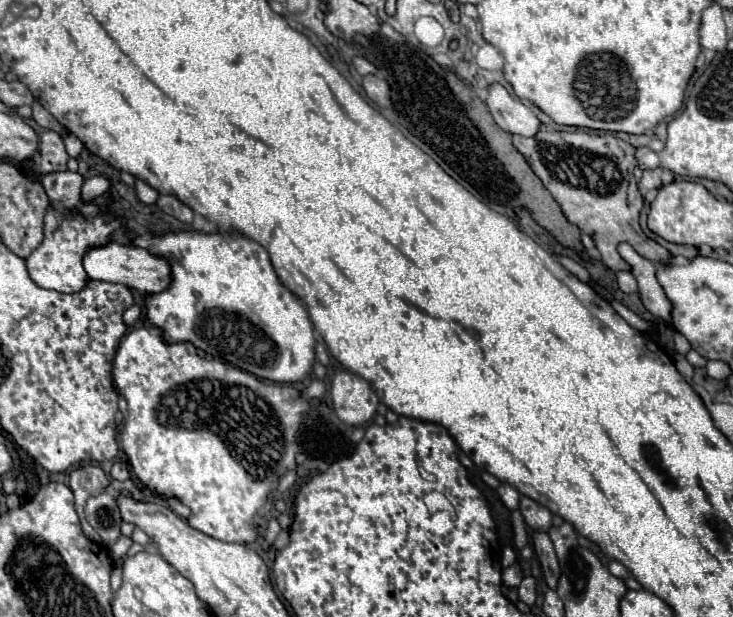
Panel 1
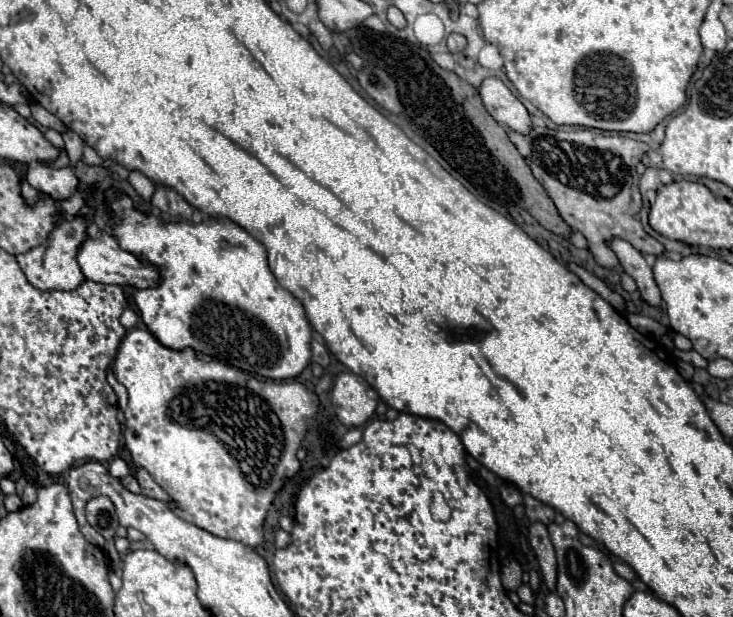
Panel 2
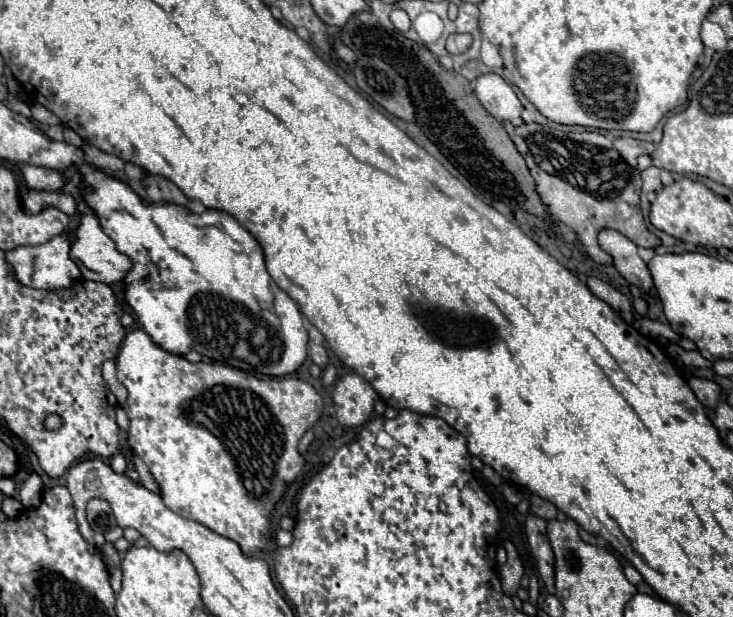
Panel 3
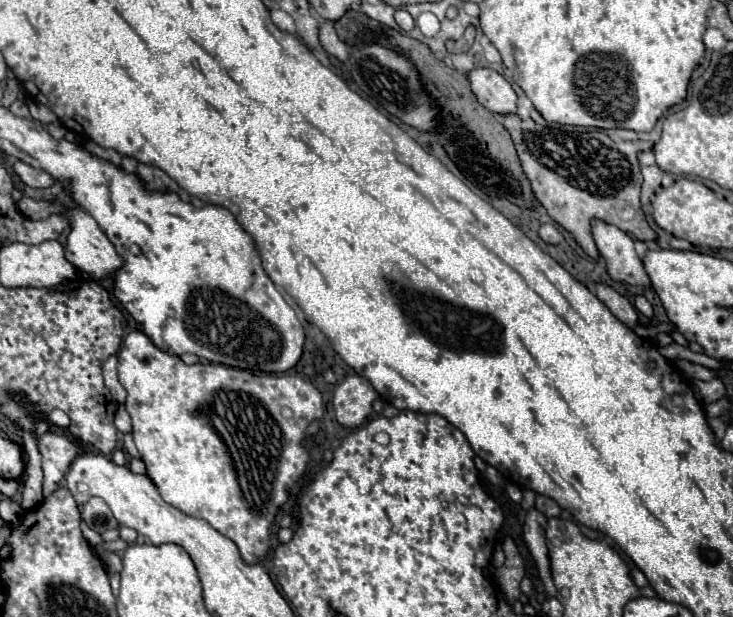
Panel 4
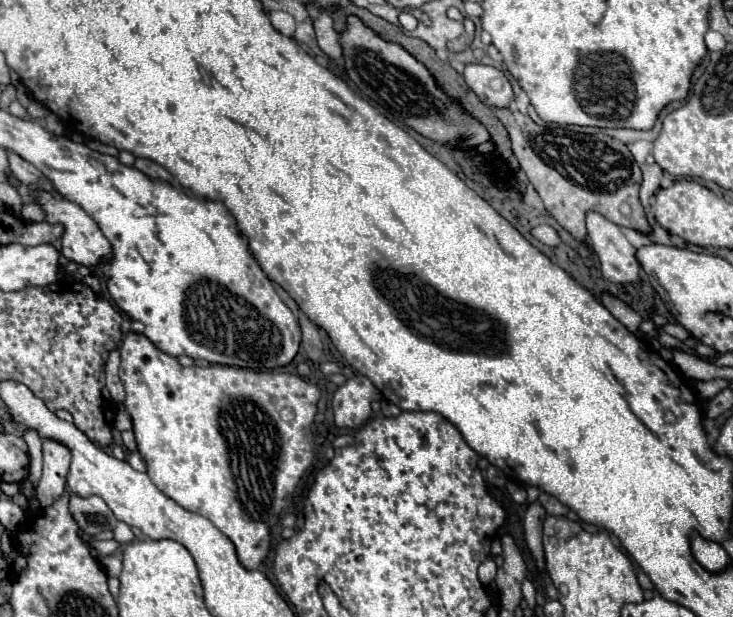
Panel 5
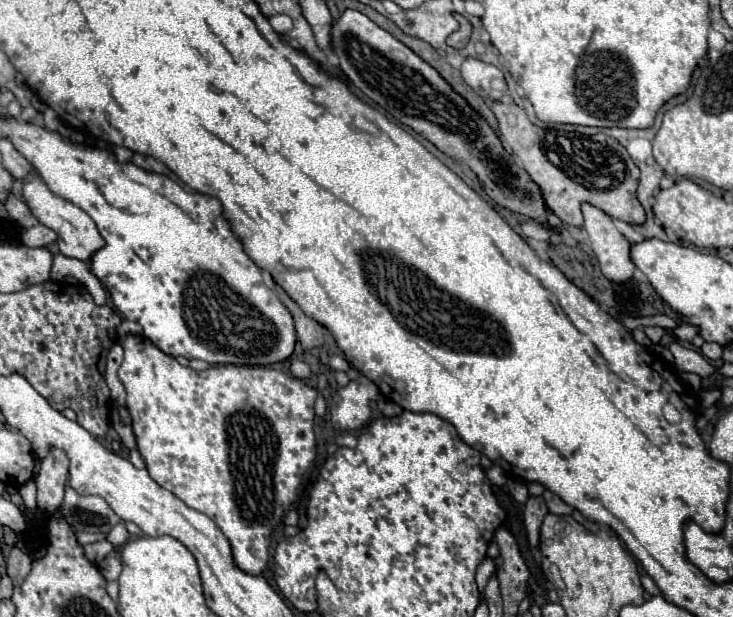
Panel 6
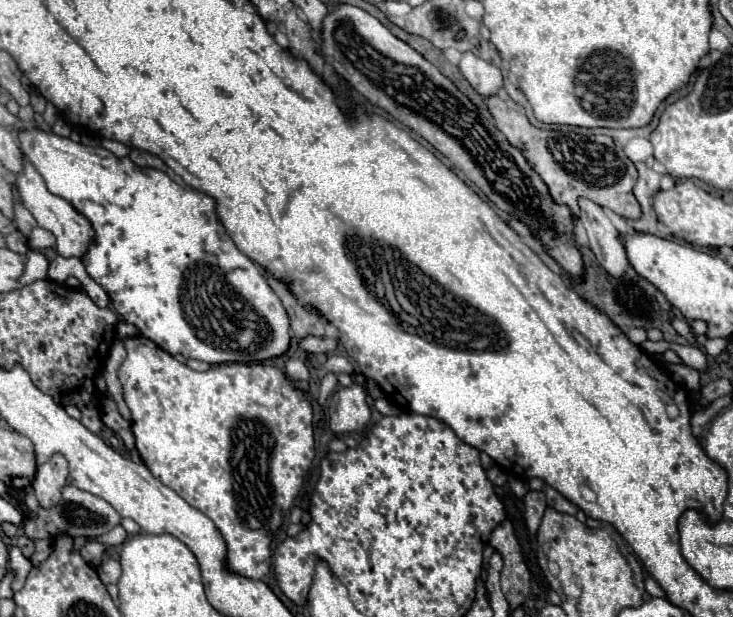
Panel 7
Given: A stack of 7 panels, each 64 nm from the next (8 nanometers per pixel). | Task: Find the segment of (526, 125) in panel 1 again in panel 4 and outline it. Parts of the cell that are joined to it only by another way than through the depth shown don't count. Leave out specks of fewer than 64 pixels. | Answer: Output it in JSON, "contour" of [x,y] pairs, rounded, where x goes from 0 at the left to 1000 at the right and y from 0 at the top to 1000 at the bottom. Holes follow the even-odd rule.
{"contour":[[[649,110],[641,117],[641,139],[649,152],[652,165],[666,175],[674,185],[690,188],[704,185],[707,156],[701,143],[677,117],[668,110]]]}

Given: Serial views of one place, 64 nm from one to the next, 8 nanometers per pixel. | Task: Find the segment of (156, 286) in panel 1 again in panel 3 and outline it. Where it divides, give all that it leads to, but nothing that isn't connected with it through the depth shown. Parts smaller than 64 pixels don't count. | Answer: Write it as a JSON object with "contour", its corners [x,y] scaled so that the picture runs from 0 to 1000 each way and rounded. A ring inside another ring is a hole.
{"contour":[[[123,347],[109,357],[95,418],[117,454],[142,460],[166,457],[180,438],[180,421],[158,405],[156,389],[142,379],[131,350]]]}

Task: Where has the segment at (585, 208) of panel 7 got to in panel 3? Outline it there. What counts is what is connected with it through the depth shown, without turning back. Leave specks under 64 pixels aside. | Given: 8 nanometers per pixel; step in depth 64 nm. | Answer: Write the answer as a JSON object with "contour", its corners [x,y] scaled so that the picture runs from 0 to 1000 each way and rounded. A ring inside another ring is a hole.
{"contour":[[[821,373],[816,392],[829,412],[835,412],[838,431],[857,457],[876,467],[881,476],[895,476],[884,431],[870,415],[870,399],[865,392],[859,392],[854,382],[838,373]]]}

